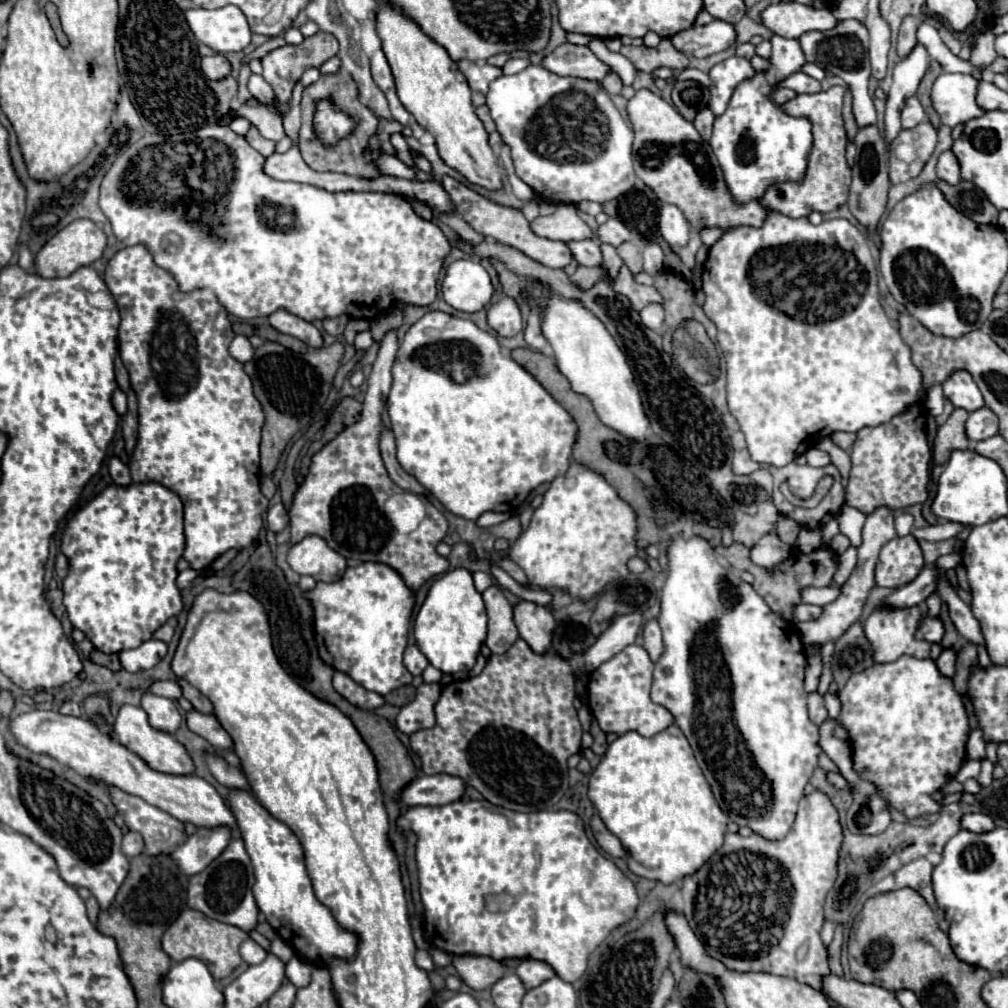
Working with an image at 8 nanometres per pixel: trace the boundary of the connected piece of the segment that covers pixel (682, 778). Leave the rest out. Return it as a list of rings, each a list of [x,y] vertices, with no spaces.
[[[675,723],[651,739],[639,735],[637,731],[627,731],[617,737],[607,747],[607,753],[597,769],[591,773],[589,797],[607,829],[617,835],[627,849],[631,857],[629,869],[635,875],[655,879],[665,885],[697,871],[721,847],[727,831],[727,815],[717,805],[713,791],[695,761],[689,741]]]

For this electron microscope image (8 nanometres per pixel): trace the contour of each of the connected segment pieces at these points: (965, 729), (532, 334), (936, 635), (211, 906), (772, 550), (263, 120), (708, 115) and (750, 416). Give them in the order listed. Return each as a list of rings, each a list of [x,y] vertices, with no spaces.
[[[903,655],[893,663],[873,665],[861,673],[851,675],[839,699],[841,713],[837,717],[837,725],[841,725],[849,735],[855,773],[859,773],[861,779],[873,783],[881,799],[885,799],[889,807],[901,811],[907,819],[939,813],[941,803],[933,799],[933,793],[939,791],[951,777],[955,777],[967,759],[965,749],[971,733],[969,717],[961,695],[953,687],[953,679],[941,675],[933,659]]]
[[[533,307],[533,311],[529,313],[527,327],[525,327],[525,341],[531,349],[545,349],[547,347],[547,339],[543,337],[541,327],[539,327],[539,309],[537,307]]]
[[[925,615],[919,629],[917,629],[917,637],[925,639],[929,643],[939,643],[943,639],[943,623],[941,623],[941,619],[933,619],[933,617]]]
[[[237,837],[227,845],[227,849],[213,863],[209,863],[209,867],[205,867],[205,871],[189,879],[187,907],[201,911],[203,915],[217,919],[221,923],[229,923],[243,931],[251,931],[255,929],[259,917],[259,909],[253,899],[253,883],[255,883],[255,875],[253,875],[251,859],[245,851],[243,839]]]
[[[775,533],[765,535],[757,545],[751,547],[751,559],[759,567],[777,567],[777,563],[783,563],[789,557],[789,551],[793,547],[783,543]]]
[[[243,104],[235,114],[239,117],[249,119],[263,137],[271,139],[271,141],[279,141],[285,137],[285,131],[283,131],[283,123],[281,123],[281,117],[271,113],[265,105],[249,106]]]
[[[707,105],[701,107],[701,109],[697,109],[697,115],[695,115],[695,119],[693,119],[693,125],[695,125],[695,129],[701,133],[701,137],[703,137],[705,141],[709,141],[709,137],[711,137],[713,121],[715,121],[715,115],[713,115],[713,111],[709,111]]]
[[[771,211],[765,217],[765,223],[761,227],[735,227],[725,231],[709,249],[709,257],[703,267],[703,293],[707,297],[703,311],[717,325],[717,343],[723,349],[723,355],[727,361],[729,411],[737,419],[741,431],[745,433],[751,459],[757,463],[785,467],[787,463],[795,461],[801,453],[805,453],[809,447],[817,445],[821,439],[829,437],[831,433],[835,431],[857,433],[863,427],[877,427],[881,423],[887,423],[897,413],[903,413],[907,405],[921,401],[923,397],[921,373],[911,361],[911,351],[907,343],[901,339],[897,325],[889,321],[889,317],[885,315],[879,303],[877,271],[875,271],[875,261],[867,247],[867,239],[847,219],[831,219],[831,221],[823,221],[821,225],[813,225],[805,217],[791,219],[787,215]]]

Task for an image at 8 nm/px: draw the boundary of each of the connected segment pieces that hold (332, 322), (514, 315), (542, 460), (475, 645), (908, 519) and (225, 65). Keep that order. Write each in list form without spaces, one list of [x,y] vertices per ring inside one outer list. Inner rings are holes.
[[[341,315],[341,317],[337,317],[337,319],[325,319],[325,321],[323,321],[323,329],[325,329],[329,335],[339,337],[339,335],[343,335],[343,329],[345,329],[347,321],[349,321],[349,317],[345,317],[345,315]]]
[[[503,297],[491,305],[487,309],[487,321],[501,337],[513,337],[523,329],[521,311],[517,307],[517,301],[511,297]]]
[[[443,311],[425,313],[405,333],[405,337],[399,345],[399,351],[397,351],[397,359],[393,363],[393,387],[391,387],[391,393],[387,399],[387,411],[391,417],[391,425],[393,425],[395,441],[397,441],[397,459],[401,463],[401,467],[409,475],[413,475],[429,493],[433,493],[447,511],[451,511],[457,517],[473,519],[473,521],[485,511],[511,513],[527,499],[527,495],[537,485],[541,485],[545,481],[553,481],[559,475],[565,475],[565,471],[569,467],[569,459],[571,459],[571,447],[577,437],[577,425],[575,425],[573,417],[509,353],[505,355],[505,351],[497,343],[495,335],[479,329],[473,321],[459,319],[459,317],[447,315]]]
[[[459,567],[441,575],[429,589],[425,603],[415,619],[415,639],[421,653],[429,663],[443,673],[471,671],[487,635],[487,613],[481,593],[473,587],[473,577],[467,569]]]
[[[899,515],[897,519],[895,519],[895,531],[897,531],[897,535],[901,537],[901,535],[909,535],[911,533],[911,527],[913,527],[913,517],[911,515]]]
[[[211,55],[211,57],[201,59],[201,71],[209,79],[221,79],[231,71],[231,67],[229,67],[229,61],[225,59],[225,55]]]

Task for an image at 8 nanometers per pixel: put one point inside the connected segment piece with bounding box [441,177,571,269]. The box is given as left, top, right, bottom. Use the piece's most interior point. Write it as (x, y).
(507, 225)

